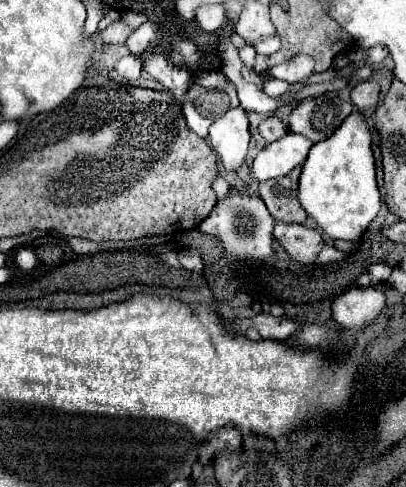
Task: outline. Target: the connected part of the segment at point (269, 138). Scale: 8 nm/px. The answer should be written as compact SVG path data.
M267 117L267 119L259 125L259 131L261 131L261 135L263 135L263 139L265 139L267 143L273 143L273 141L277 141L277 139L281 139L283 135L289 133L287 125L285 125L281 119L277 119L277 117Z

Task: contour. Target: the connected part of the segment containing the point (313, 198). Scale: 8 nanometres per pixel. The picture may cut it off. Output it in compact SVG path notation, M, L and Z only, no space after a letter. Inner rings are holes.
M351 113L347 121L327 139L311 147L299 179L299 201L307 215L333 239L353 241L363 235L371 219L379 213L381 193L375 179L375 157L371 151L371 131L361 113Z

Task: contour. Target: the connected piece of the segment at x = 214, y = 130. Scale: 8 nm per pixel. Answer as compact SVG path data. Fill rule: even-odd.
M241 107L229 109L209 129L209 143L217 151L225 171L237 171L247 157L249 147L249 119Z

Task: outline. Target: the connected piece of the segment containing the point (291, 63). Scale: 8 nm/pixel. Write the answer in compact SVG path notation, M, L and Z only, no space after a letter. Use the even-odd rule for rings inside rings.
M295 55L295 57L271 67L269 71L275 79L287 81L287 83L299 83L313 75L313 65L315 65L315 61L309 55Z

